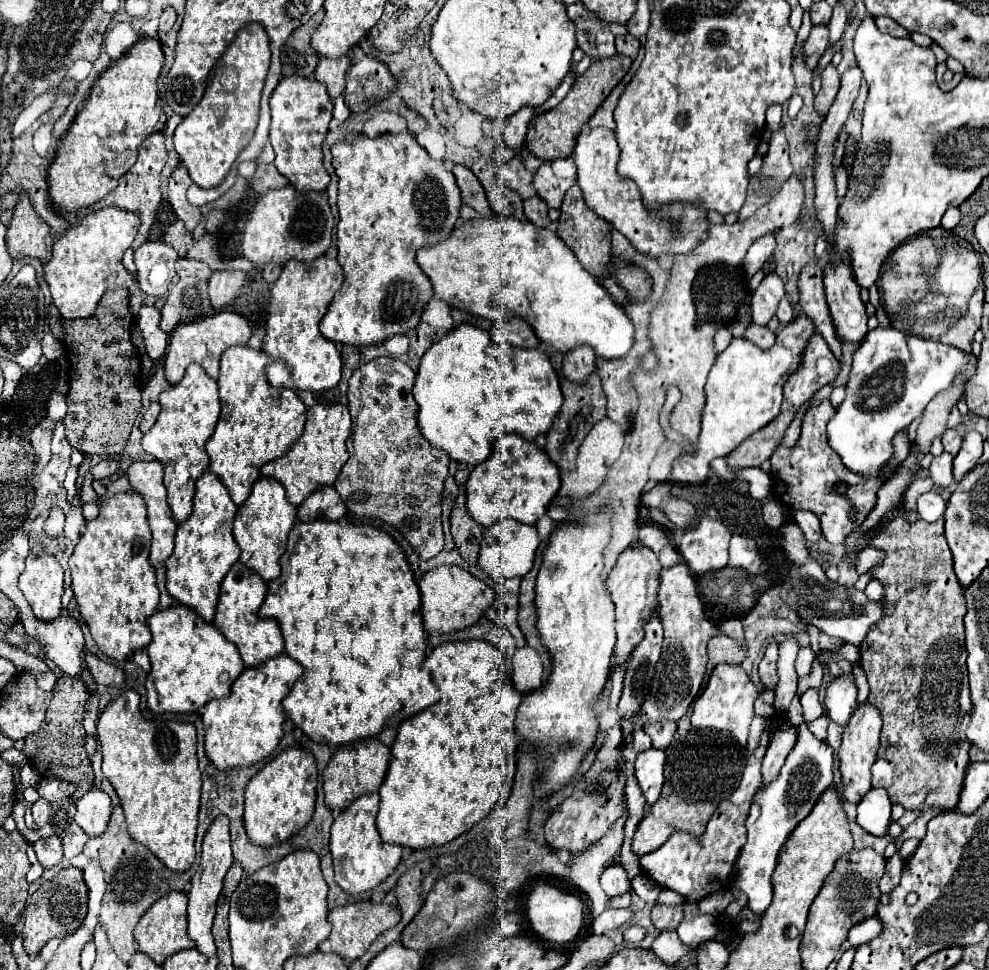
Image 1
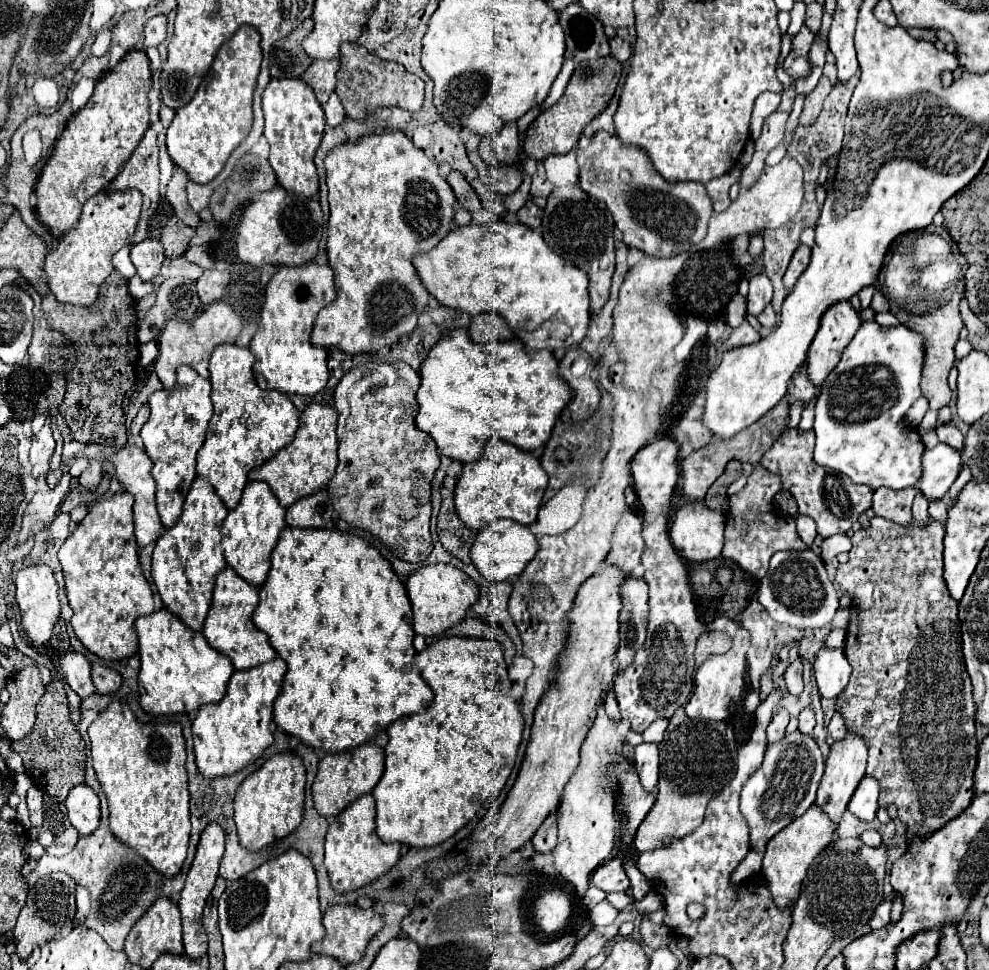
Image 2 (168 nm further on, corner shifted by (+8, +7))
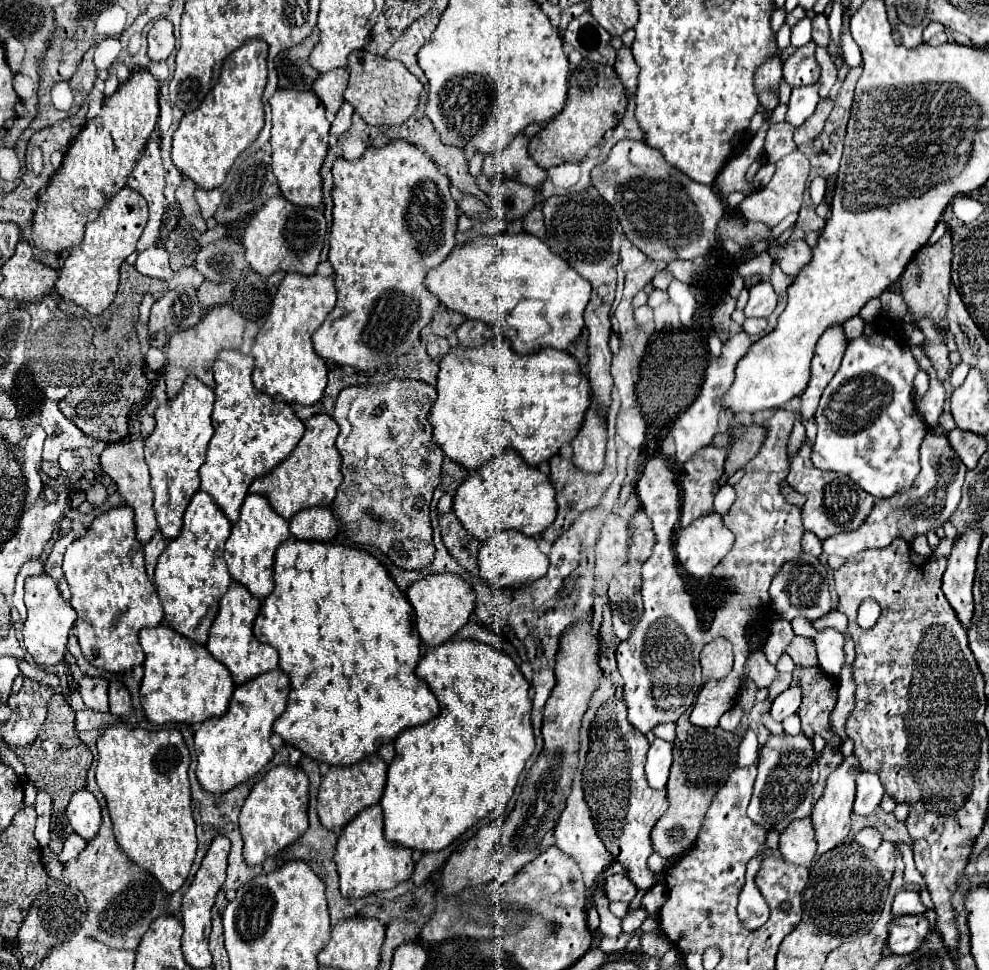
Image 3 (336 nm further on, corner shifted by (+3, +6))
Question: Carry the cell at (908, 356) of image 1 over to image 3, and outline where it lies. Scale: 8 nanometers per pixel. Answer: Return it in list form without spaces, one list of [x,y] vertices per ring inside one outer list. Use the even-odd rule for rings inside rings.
[[[871,334],[855,338],[847,344],[841,368],[825,388],[821,396],[815,422],[819,426],[811,460],[821,470],[831,470],[849,476],[865,492],[875,498],[889,498],[903,488],[911,488],[915,476],[919,474],[919,446],[927,434],[927,424],[913,404],[913,376],[917,374],[917,364],[911,350],[899,346],[887,336]]]

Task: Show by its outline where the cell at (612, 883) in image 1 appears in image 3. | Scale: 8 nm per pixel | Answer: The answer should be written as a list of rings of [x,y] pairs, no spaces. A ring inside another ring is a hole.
[[[615,874],[607,878],[607,896],[609,900],[623,900],[623,902],[631,902],[637,894],[635,884],[629,882],[629,878],[625,874]]]

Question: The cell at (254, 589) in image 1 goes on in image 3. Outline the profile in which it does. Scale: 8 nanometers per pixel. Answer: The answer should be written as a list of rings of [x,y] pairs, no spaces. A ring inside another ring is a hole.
[[[231,582],[227,594],[221,598],[219,614],[217,614],[217,618],[215,618],[215,622],[209,630],[209,640],[207,640],[205,646],[211,652],[211,656],[231,672],[231,678],[233,678],[235,686],[241,686],[247,680],[251,680],[259,674],[271,672],[279,666],[277,650],[271,648],[269,644],[259,642],[253,636],[253,622],[259,614],[259,608],[261,608],[259,598],[251,596],[251,592],[247,592],[247,588],[243,588],[241,584]]]

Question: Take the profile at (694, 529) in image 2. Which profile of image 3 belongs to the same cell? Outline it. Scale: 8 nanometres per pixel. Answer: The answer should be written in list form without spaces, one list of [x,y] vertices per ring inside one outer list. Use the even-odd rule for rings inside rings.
[[[707,514],[677,532],[675,552],[683,568],[695,578],[711,576],[713,568],[733,546],[733,534],[719,514]]]

